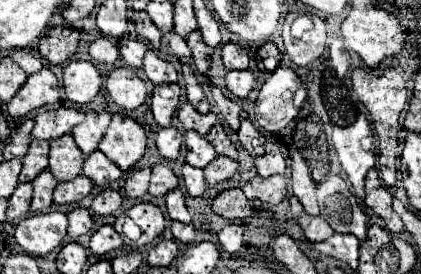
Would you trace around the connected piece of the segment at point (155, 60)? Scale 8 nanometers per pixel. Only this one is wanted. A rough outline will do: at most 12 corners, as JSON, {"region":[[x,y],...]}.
{"region":[[153,50],[143,58],[147,80],[173,84],[179,80],[173,64]]}

